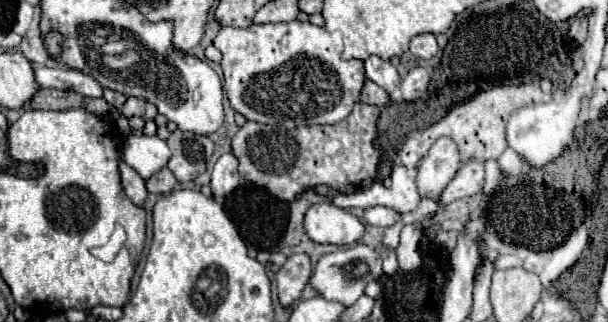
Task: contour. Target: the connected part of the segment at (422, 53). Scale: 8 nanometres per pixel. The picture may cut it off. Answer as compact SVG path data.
M418 34L418 36L414 36L412 42L410 42L410 52L412 52L416 58L430 60L430 58L438 52L436 36L434 36L434 34Z

